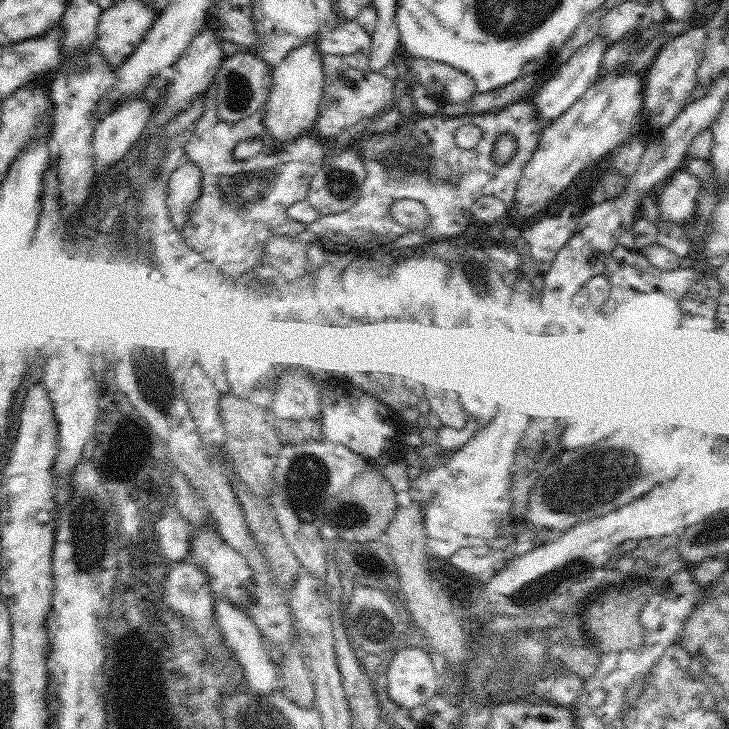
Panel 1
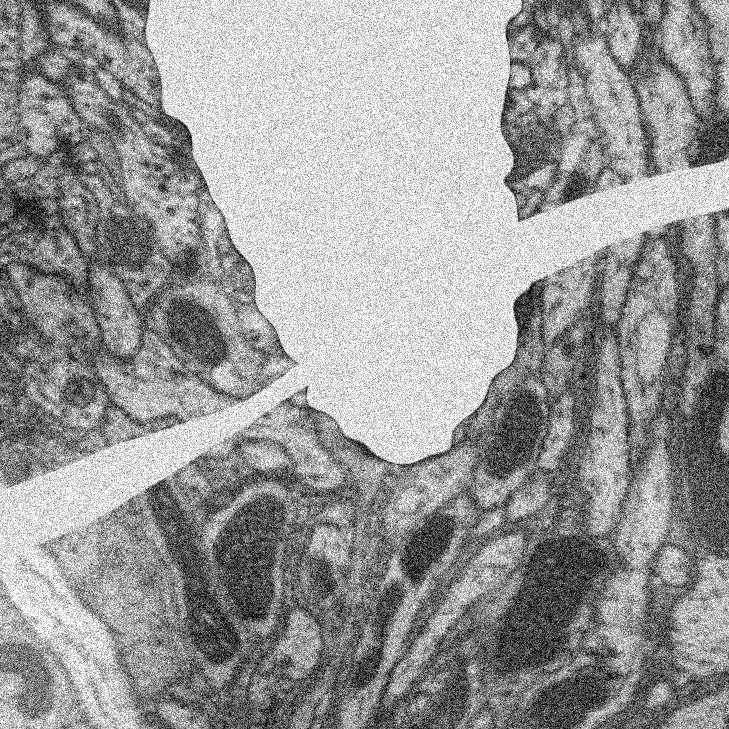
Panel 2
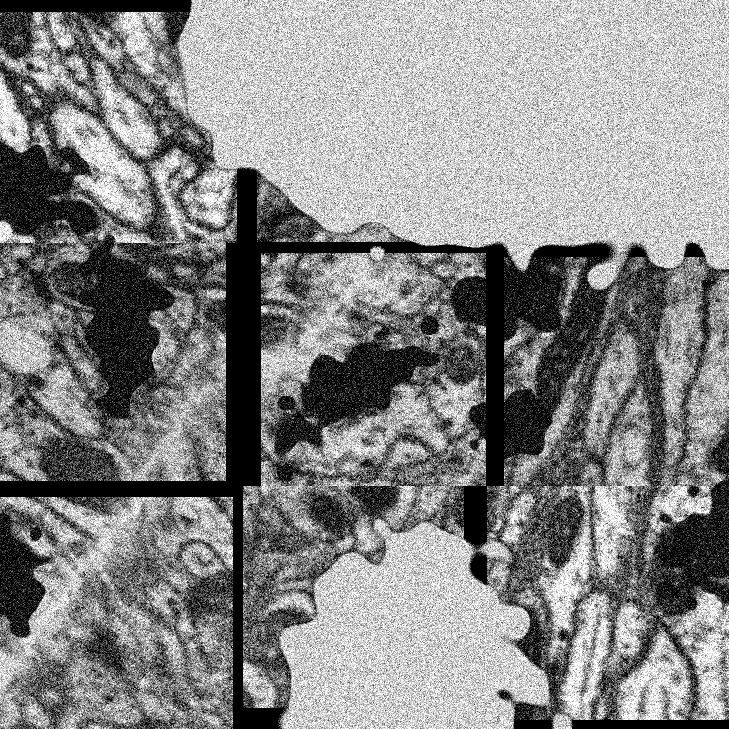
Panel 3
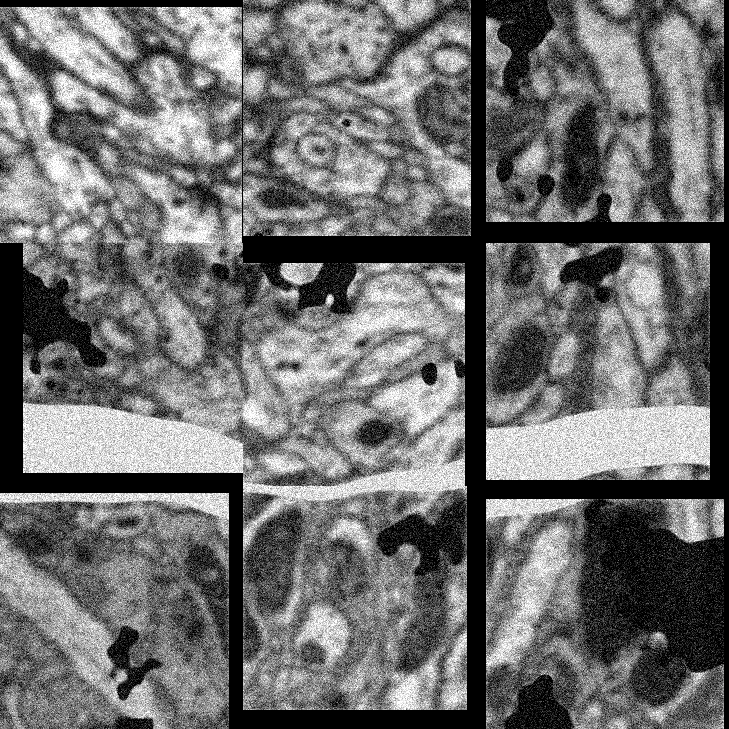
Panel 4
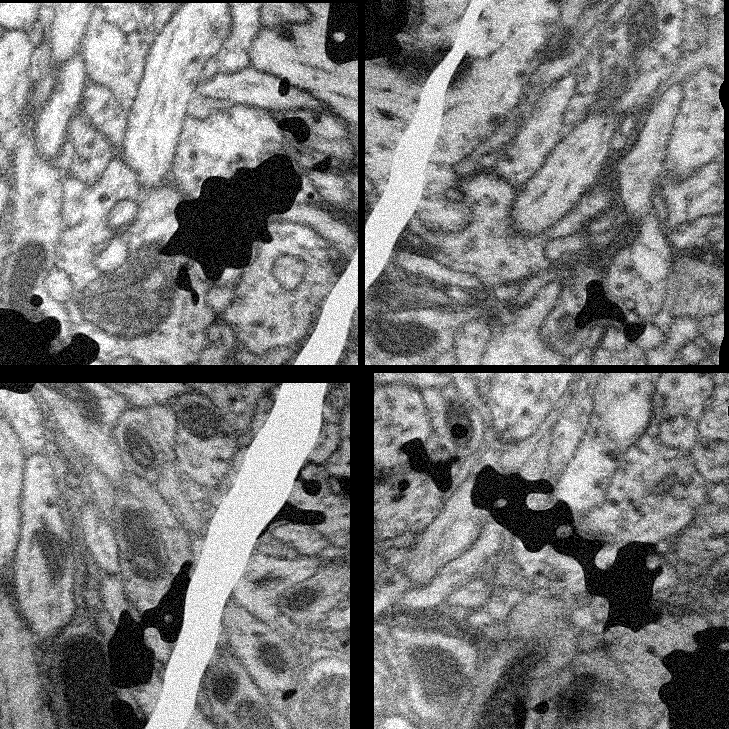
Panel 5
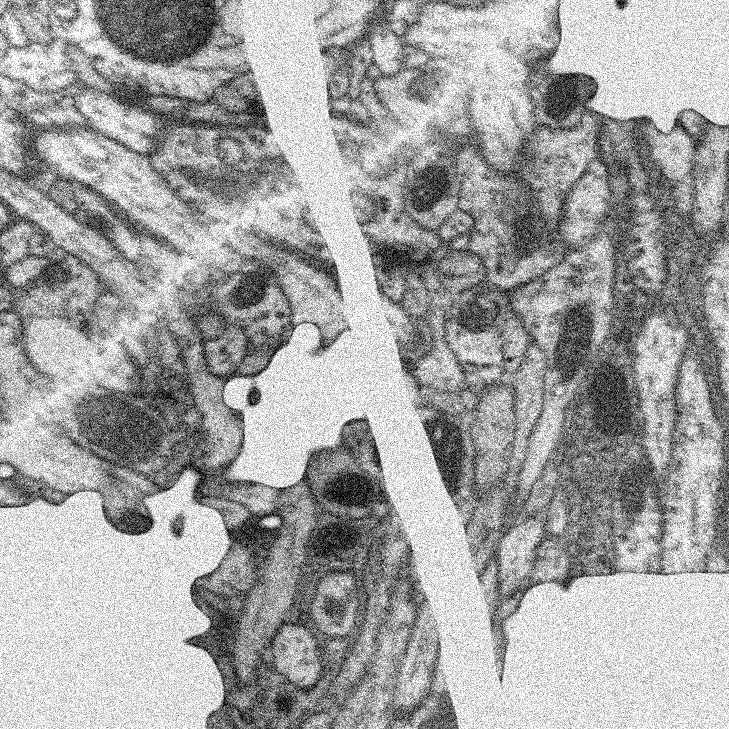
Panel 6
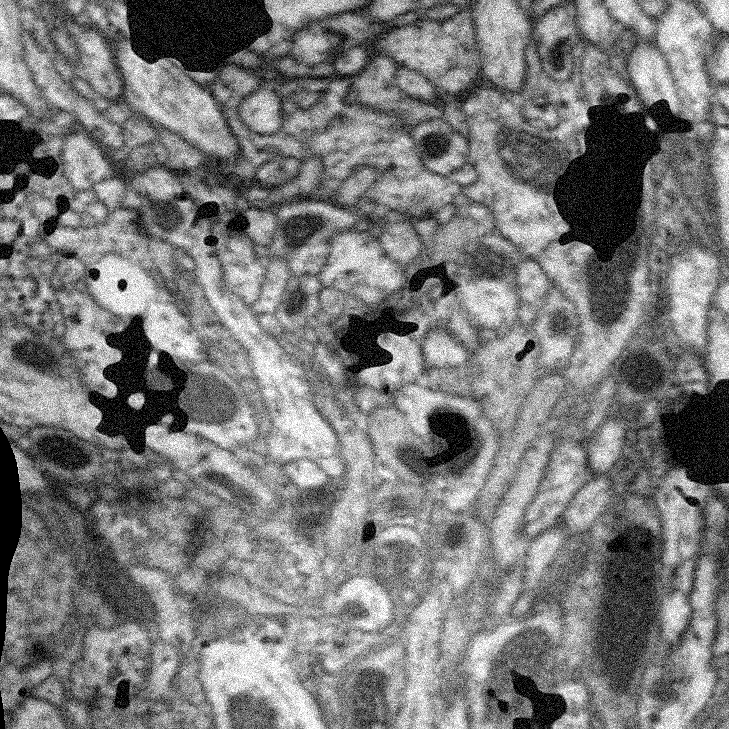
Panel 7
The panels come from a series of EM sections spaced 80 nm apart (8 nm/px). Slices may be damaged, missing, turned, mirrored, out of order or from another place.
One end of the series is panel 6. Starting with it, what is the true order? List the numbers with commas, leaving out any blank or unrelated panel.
6, 1, 7, 3, 5, 4, 2

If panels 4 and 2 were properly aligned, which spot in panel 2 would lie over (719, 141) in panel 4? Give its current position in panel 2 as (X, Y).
(726, 219)

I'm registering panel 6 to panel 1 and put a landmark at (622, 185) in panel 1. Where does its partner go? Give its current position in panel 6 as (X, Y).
(59, 209)

